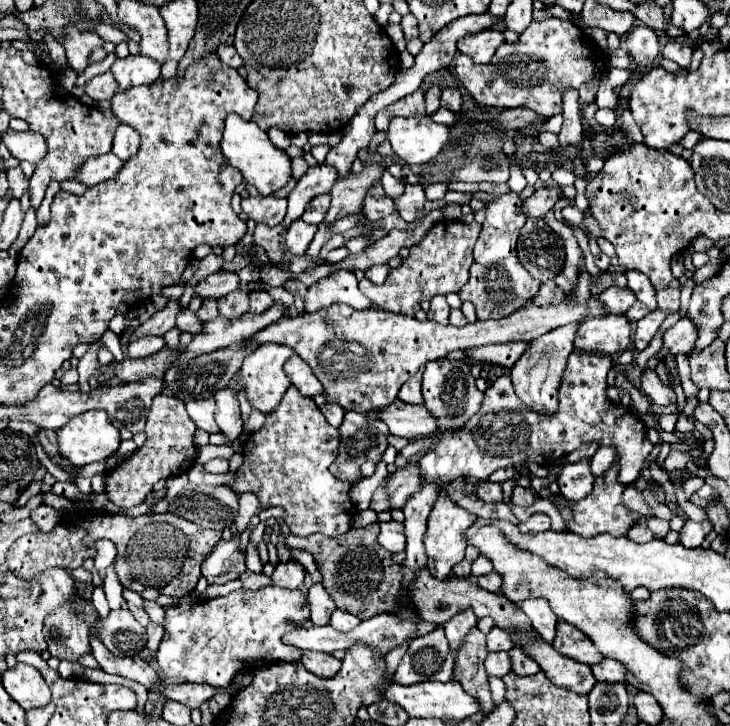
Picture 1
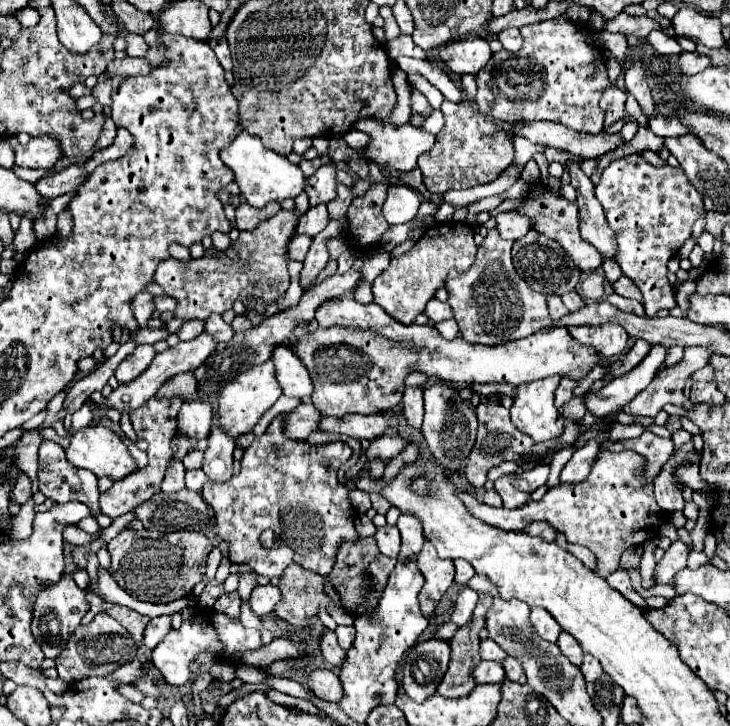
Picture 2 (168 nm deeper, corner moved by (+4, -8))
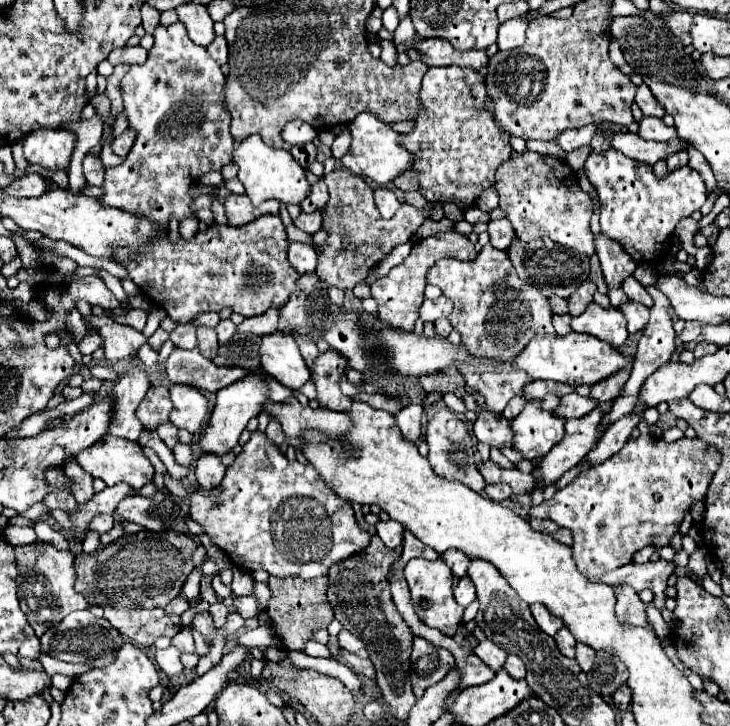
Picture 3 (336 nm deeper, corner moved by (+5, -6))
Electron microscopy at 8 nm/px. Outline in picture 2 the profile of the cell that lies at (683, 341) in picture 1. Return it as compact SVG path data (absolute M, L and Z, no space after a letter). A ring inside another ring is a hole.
M653 345L649 355L629 373L609 381L609 385L597 393L589 393L585 399L587 409L595 417L607 417L615 411L621 411L637 393L641 393L657 375L661 365L665 363L667 349L665 345Z

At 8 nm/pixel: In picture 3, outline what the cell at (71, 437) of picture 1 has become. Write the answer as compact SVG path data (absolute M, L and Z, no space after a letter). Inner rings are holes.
M104 435L104 439L100 439L100 443L94 443L92 447L88 447L88 451L80 453L80 459L76 459L76 461L80 463L80 467L86 473L90 473L92 477L100 477L106 485L128 483L134 491L142 489L154 477L154 467L150 463L150 459L144 455L142 447L134 441L126 441L126 439L112 437L112 435Z

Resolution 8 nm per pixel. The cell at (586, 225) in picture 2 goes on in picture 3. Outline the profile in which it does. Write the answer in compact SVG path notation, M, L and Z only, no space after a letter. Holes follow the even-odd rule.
M602 233L594 237L594 243L608 289L618 289L622 281L634 273L636 261L622 249L622 245L618 245L616 241L612 241Z

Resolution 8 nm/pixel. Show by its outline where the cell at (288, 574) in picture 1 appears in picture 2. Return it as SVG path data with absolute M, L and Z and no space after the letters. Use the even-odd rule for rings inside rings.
M267 583L263 587L255 587L251 593L251 609L257 615L269 615L269 613L273 613L279 599L281 599L281 591L277 585Z

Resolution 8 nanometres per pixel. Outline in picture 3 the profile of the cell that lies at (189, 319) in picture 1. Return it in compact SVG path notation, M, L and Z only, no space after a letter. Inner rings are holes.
M90 315L82 319L86 325L94 327L104 337L104 355L110 365L116 365L118 361L130 357L132 353L138 351L142 343L148 341L148 337L142 331L136 331L128 325L118 325L108 315L102 317Z

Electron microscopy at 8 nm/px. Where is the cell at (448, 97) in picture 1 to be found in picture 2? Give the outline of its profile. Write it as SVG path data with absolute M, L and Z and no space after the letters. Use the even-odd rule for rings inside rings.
M445 99L441 111L445 115L445 127L437 133L437 143L433 149L419 157L419 169L427 191L443 195L449 189L467 189L489 183L513 161L513 143L503 125L489 121L467 101L457 105Z

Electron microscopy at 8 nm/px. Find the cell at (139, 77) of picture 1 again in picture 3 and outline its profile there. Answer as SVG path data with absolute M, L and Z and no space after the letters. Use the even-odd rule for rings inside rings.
M126 45L126 47L114 49L114 51L108 55L108 61L110 61L112 65L120 65L120 63L128 63L128 65L138 63L138 65L142 65L142 63L146 61L146 53L148 53L148 51L142 49L140 45L136 45L136 47Z

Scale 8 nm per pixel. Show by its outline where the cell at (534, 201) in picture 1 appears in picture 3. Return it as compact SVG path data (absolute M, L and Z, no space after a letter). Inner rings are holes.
M498 219L488 223L488 233L490 233L490 243L496 249L508 249L512 239L514 239L514 229L508 219Z

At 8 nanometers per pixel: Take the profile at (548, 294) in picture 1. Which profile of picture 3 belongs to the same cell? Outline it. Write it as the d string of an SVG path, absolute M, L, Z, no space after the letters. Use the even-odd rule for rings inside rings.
M554 315L552 323L554 323L554 329L556 329L556 335L566 335L568 331L572 331L570 327L570 315Z

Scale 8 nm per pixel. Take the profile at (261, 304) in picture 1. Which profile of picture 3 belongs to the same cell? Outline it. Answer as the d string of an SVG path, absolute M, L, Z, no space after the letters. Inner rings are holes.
M230 319L220 321L220 323L216 325L216 333L218 333L218 343L224 345L224 343L228 343L228 341L232 339L232 335L236 333L236 325L234 325Z

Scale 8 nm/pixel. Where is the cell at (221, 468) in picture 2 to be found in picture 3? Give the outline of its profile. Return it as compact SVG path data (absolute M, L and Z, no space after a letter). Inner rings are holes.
M202 455L196 461L196 471L194 473L196 473L196 479L198 479L200 487L214 489L214 487L218 487L222 483L226 467L222 465L218 455Z

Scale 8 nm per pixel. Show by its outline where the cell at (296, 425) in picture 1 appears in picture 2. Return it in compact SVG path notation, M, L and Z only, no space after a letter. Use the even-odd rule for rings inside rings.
M277 415L267 431L257 437L243 453L241 471L229 481L217 485L207 481L201 489L203 499L215 511L215 533L229 543L229 559L235 563L249 563L249 567L263 577L279 577L289 563L301 563L307 569L327 575L333 567L335 553L345 541L355 541L355 509L349 501L349 487L339 483L337 471L353 455L347 443L327 443L311 445L307 441L293 441L285 435L285 415ZM265 529L273 529L277 539L271 549L259 543L259 535Z

